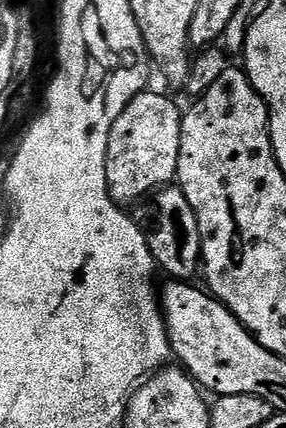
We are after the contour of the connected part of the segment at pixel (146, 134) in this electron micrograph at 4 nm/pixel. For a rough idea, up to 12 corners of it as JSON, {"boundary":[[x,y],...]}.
{"boundary":[[136,94],[114,120],[106,180],[117,204],[175,179],[181,107]]}

